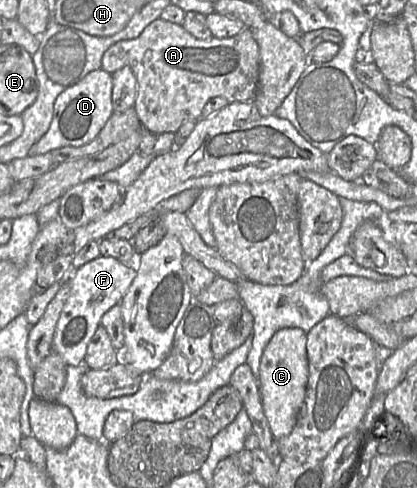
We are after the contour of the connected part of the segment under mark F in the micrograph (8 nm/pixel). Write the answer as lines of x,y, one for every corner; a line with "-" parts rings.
102,255
79,268
73,269
69,278
70,294
61,311
52,342
52,350
58,353
67,365
83,365
87,346
97,328
101,325
102,316
113,306
120,304
136,274
136,262
133,264
123,264
116,258

